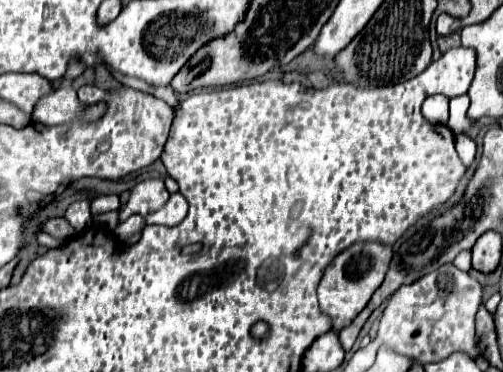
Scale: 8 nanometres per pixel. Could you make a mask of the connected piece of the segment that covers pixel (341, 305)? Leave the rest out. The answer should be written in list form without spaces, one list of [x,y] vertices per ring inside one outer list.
[[[355,243],[347,251],[341,251],[331,265],[323,271],[321,283],[317,287],[321,311],[333,319],[333,329],[341,331],[351,325],[351,321],[365,309],[367,301],[375,293],[375,289],[383,283],[393,251],[383,243]]]

